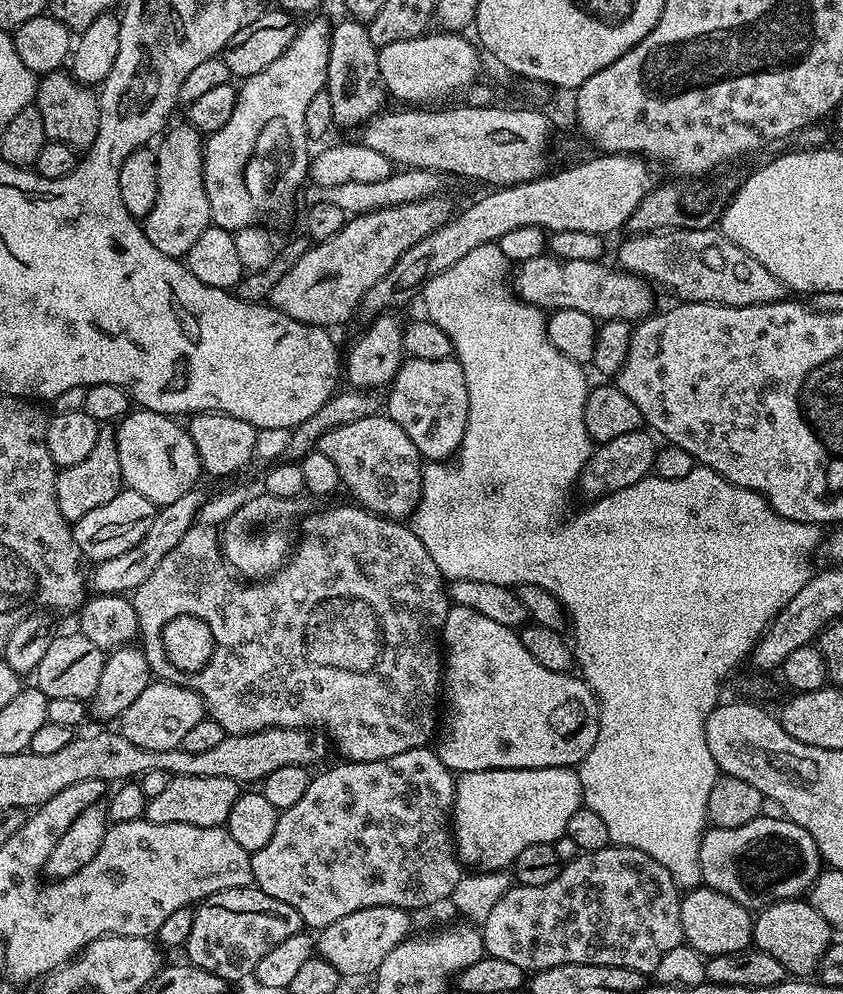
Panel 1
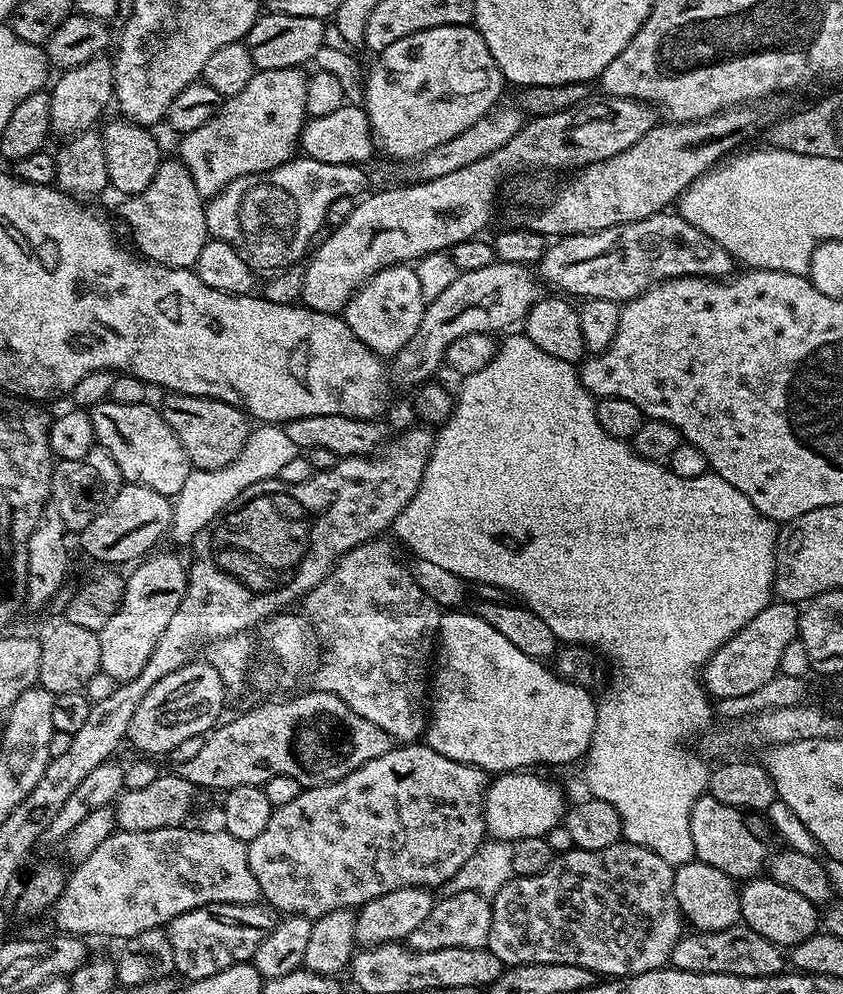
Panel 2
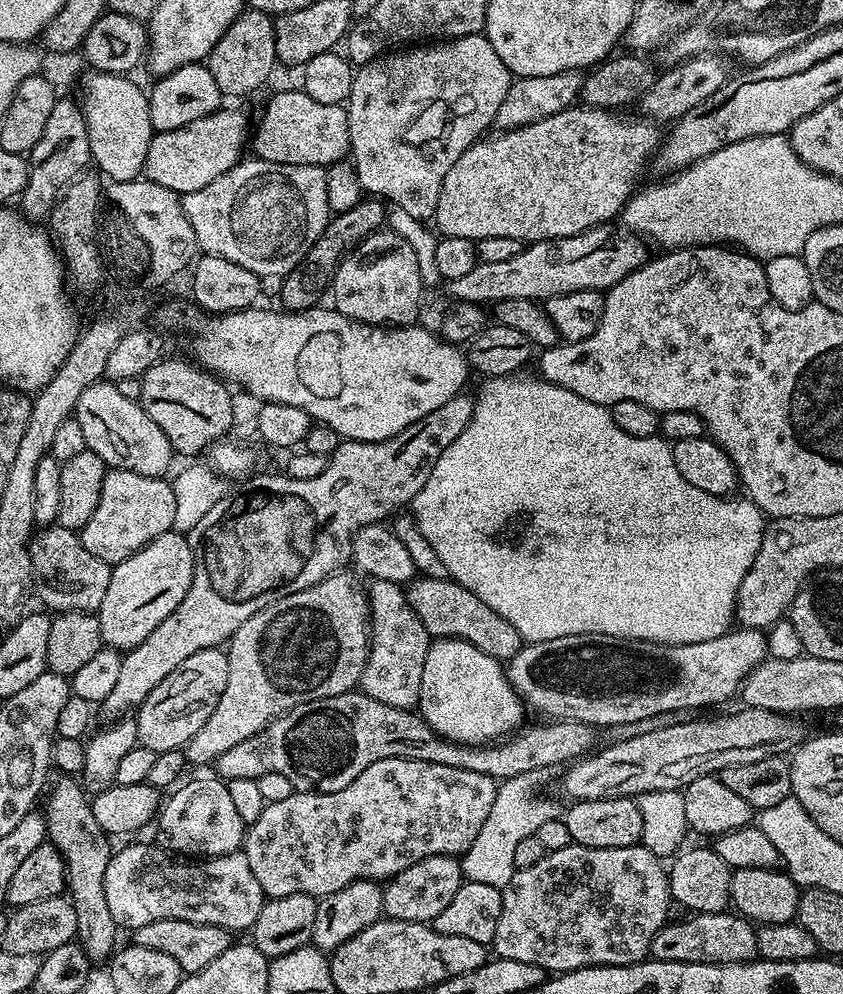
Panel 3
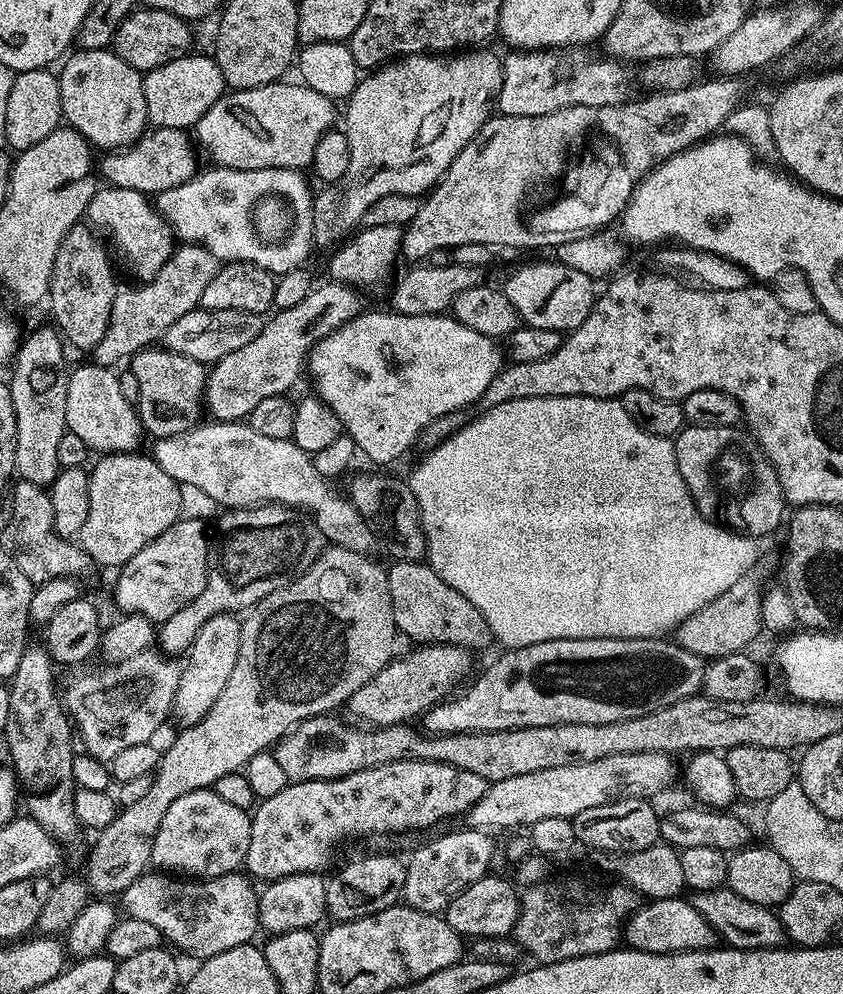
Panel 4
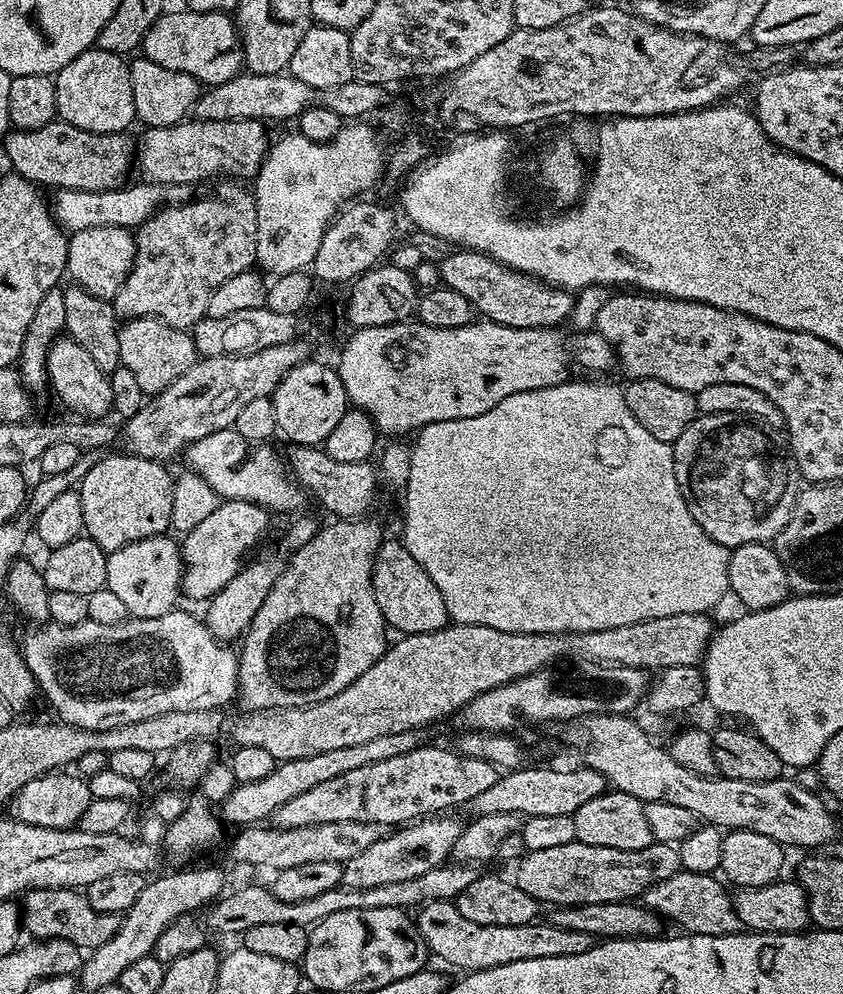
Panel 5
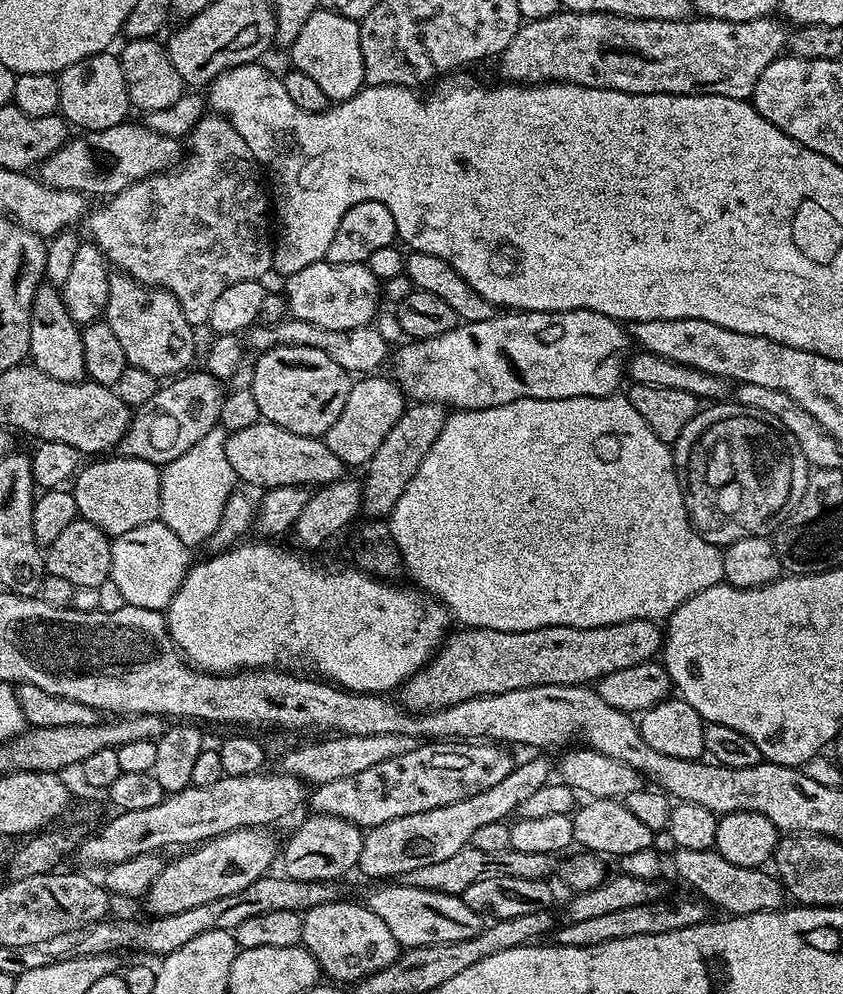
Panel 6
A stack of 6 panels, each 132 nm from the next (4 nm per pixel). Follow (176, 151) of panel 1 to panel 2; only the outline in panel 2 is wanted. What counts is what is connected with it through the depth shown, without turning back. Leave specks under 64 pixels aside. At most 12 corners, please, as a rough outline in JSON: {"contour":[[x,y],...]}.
{"contour":[[181,160],[120,212],[135,247],[192,268],[210,238],[206,200]]}

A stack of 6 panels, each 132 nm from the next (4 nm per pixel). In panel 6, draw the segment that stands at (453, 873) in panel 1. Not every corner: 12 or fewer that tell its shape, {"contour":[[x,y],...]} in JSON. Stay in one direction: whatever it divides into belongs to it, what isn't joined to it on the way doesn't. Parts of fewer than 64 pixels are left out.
{"contour":[[492,742],[421,746],[315,785],[311,811],[361,830],[498,786]]}

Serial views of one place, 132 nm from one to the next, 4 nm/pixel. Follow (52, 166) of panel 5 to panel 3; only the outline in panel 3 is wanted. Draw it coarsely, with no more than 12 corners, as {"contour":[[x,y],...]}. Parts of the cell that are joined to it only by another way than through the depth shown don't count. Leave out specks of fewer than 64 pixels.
{"contour":[[221,106],[155,133],[143,175],[181,194],[241,161],[250,120]]}

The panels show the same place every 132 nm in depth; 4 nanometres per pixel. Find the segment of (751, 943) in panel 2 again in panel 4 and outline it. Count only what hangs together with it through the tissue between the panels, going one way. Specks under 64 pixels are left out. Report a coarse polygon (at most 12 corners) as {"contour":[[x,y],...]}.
{"contour":[[680,896],[641,903],[622,940],[646,954],[701,952],[716,931]]}

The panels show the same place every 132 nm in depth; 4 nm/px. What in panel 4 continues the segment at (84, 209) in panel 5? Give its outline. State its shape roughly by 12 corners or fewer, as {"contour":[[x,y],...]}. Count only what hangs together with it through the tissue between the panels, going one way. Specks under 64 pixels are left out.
{"contour":[[209,167],[157,193],[185,243],[275,276],[313,251],[301,171]]}

